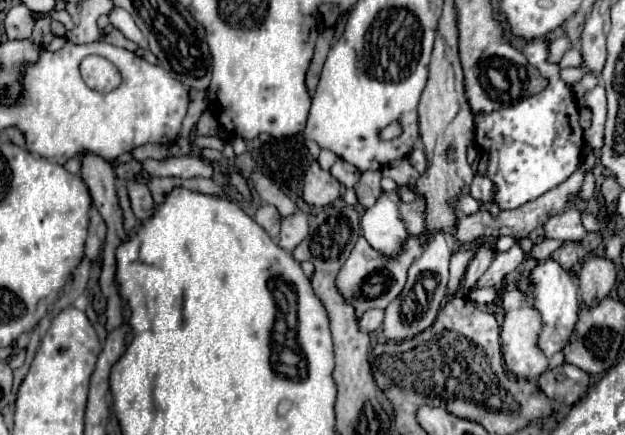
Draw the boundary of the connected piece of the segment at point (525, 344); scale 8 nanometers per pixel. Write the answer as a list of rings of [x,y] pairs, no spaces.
[[[506,283],[500,295],[500,303],[504,307],[504,323],[502,323],[500,339],[502,339],[502,353],[508,369],[512,369],[514,375],[524,379],[532,379],[532,373],[548,371],[550,359],[544,357],[544,353],[540,353],[540,347],[536,345],[542,329],[540,313],[536,313],[536,307],[528,299],[528,295],[522,289],[518,289],[516,283]]]

